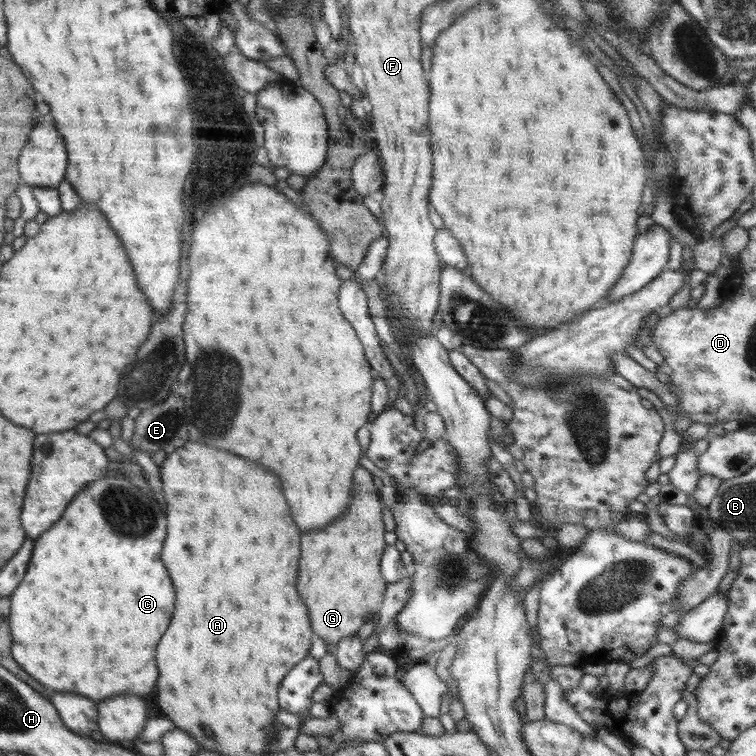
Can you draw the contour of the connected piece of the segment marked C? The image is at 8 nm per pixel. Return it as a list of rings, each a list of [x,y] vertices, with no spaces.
[[[116,476],[103,478],[88,483],[85,489],[72,499],[70,506],[63,512],[62,518],[49,528],[48,532],[44,532],[44,536],[36,537],[36,544],[32,550],[26,575],[9,597],[12,607],[8,618],[13,640],[11,655],[30,676],[34,676],[36,680],[40,680],[42,684],[46,684],[54,690],[76,692],[76,694],[88,696],[98,702],[120,694],[136,694],[136,696],[143,697],[154,688],[154,684],[158,680],[158,668],[156,668],[156,660],[154,660],[156,646],[158,646],[162,634],[166,632],[172,612],[174,612],[174,588],[172,588],[168,572],[160,560],[160,552],[162,552],[162,546],[166,540],[167,515],[162,514],[162,509],[156,502],[156,499],[144,494],[128,479],[124,480],[124,478],[116,478]]]

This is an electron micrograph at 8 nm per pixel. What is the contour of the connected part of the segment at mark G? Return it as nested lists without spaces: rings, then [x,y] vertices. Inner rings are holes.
[[[358,468],[354,472],[352,504],[342,520],[314,532],[302,534],[302,556],[296,588],[308,608],[312,633],[326,645],[357,635],[361,626],[374,618],[384,599],[387,584],[381,576],[384,541],[382,508],[372,473]]]

